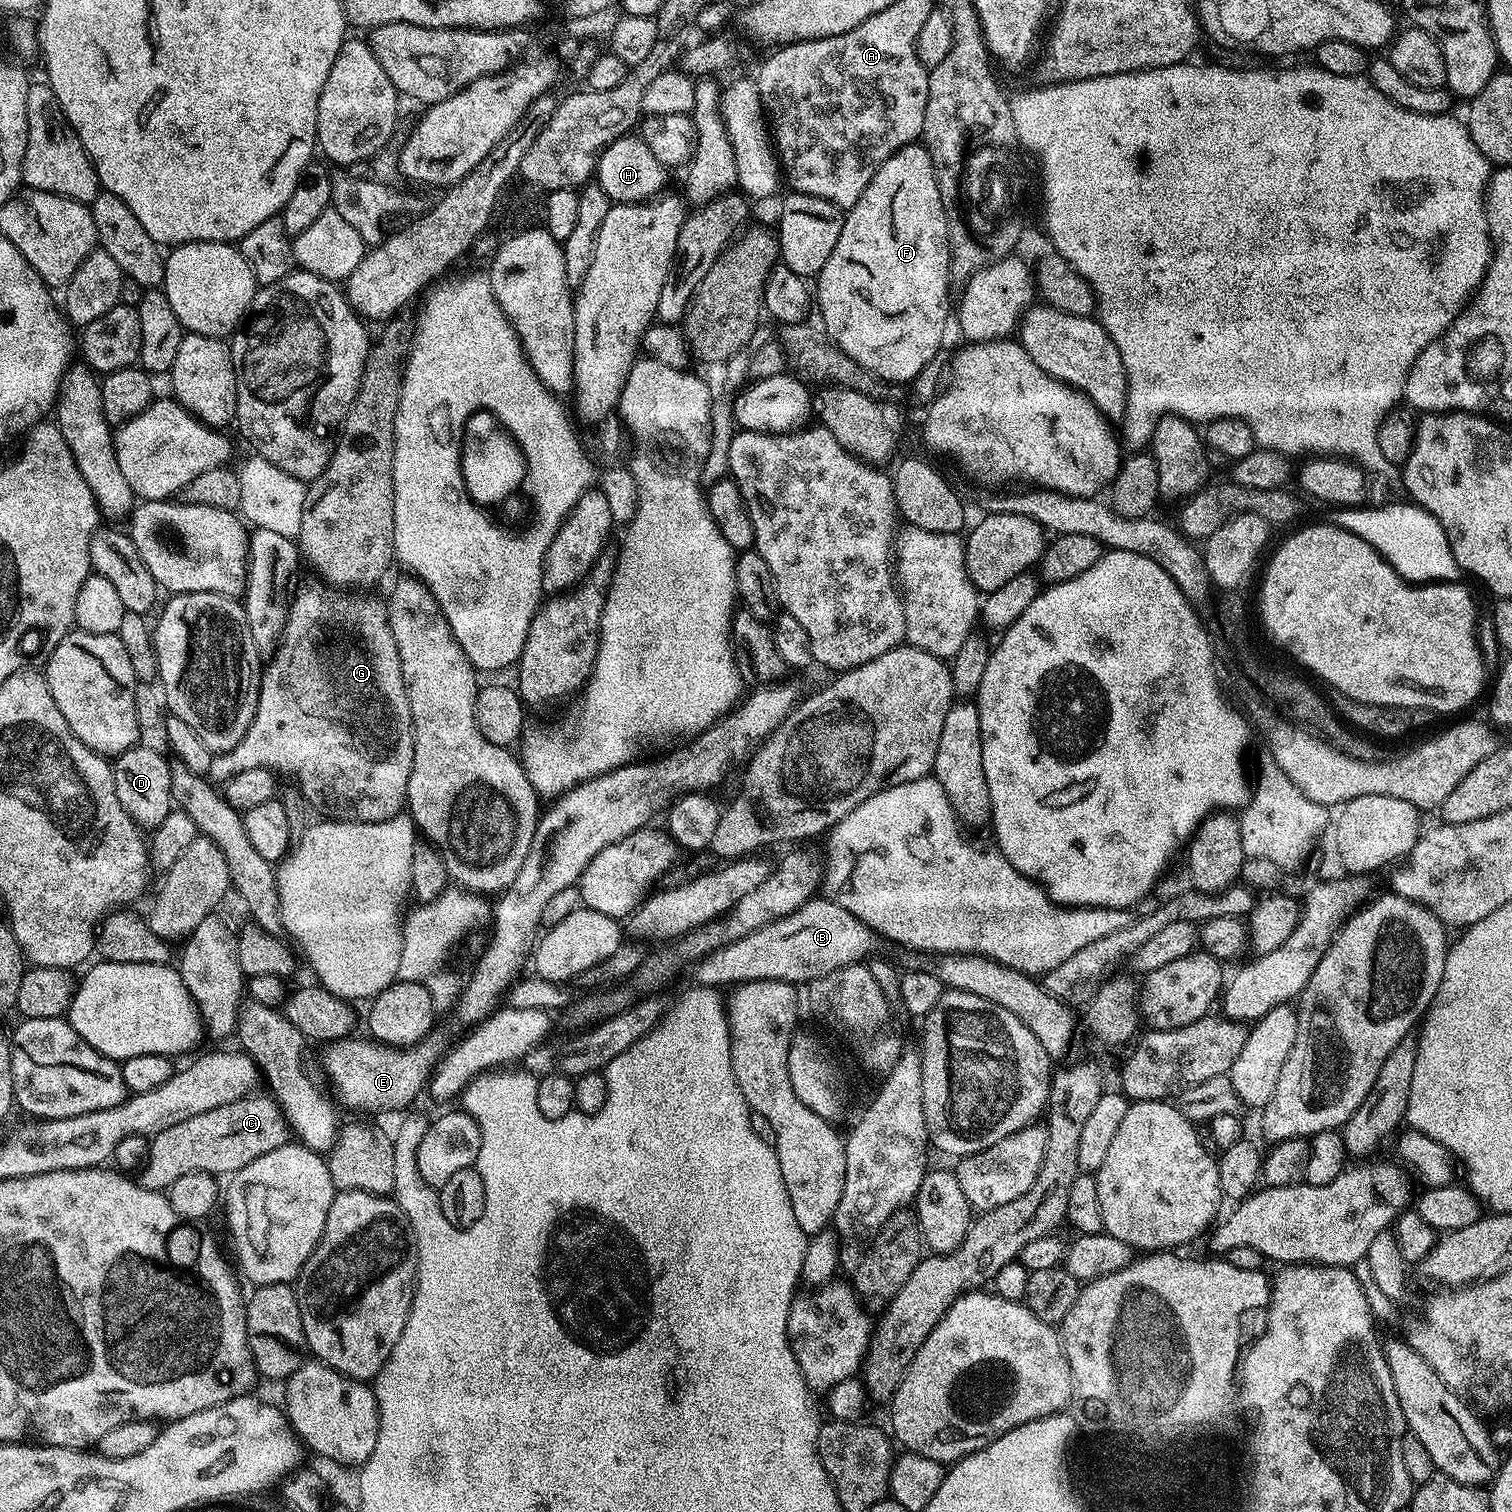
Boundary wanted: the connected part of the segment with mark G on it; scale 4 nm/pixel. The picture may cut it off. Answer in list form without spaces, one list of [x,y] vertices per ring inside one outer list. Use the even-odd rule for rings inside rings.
[[[328,582],[308,584],[305,588],[297,587],[288,605],[288,621],[284,631],[280,633],[278,643],[271,653],[272,661],[265,663],[260,678],[260,697],[258,710],[254,714],[254,722],[246,730],[246,734],[230,750],[215,753],[210,762],[208,776],[213,781],[223,782],[234,774],[242,774],[242,770],[258,770],[267,768],[277,777],[293,776],[300,792],[312,811],[320,818],[332,822],[382,822],[391,816],[401,815],[408,798],[410,782],[410,766],[414,766],[414,734],[412,733],[412,715],[410,702],[406,698],[406,686],[402,678],[402,662],[398,658],[398,646],[394,640],[394,630],[390,628],[388,605],[383,599],[371,596],[368,590],[349,590],[344,586],[333,586]]]

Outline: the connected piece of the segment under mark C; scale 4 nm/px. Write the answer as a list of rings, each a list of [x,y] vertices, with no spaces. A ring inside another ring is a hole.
[[[256,1095],[226,1102],[226,1106],[206,1110],[206,1114],[194,1114],[194,1118],[186,1118],[186,1122],[178,1122],[178,1126],[170,1126],[170,1130],[151,1137],[138,1183],[152,1192],[164,1192],[186,1174],[206,1172],[224,1178],[242,1170],[242,1166],[250,1166],[254,1158],[262,1158],[262,1154],[270,1154],[270,1150],[289,1143],[290,1129],[280,1105],[271,1095]]]

